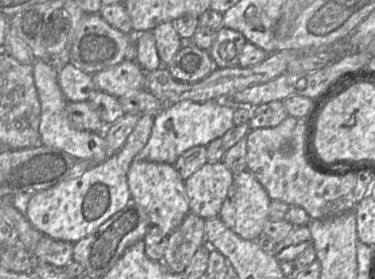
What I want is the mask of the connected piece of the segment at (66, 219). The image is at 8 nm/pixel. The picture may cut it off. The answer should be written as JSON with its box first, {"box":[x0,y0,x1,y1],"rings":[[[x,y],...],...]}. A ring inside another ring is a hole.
{"box":[26,115,154,244],"rings":[[[141,115],[125,144],[114,155],[79,175],[33,193],[26,211],[31,225],[44,236],[74,244],[122,210],[131,201],[127,183],[129,167],[147,144],[153,123],[154,115]]]}

